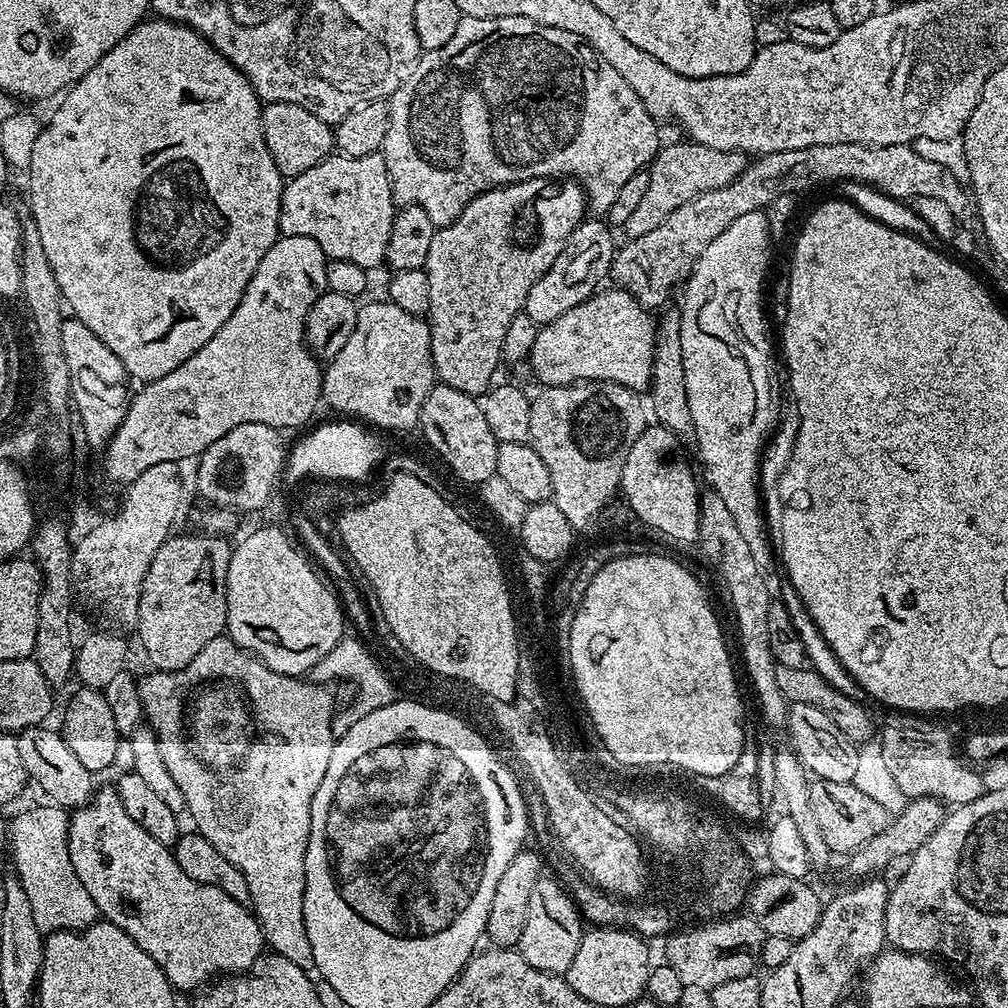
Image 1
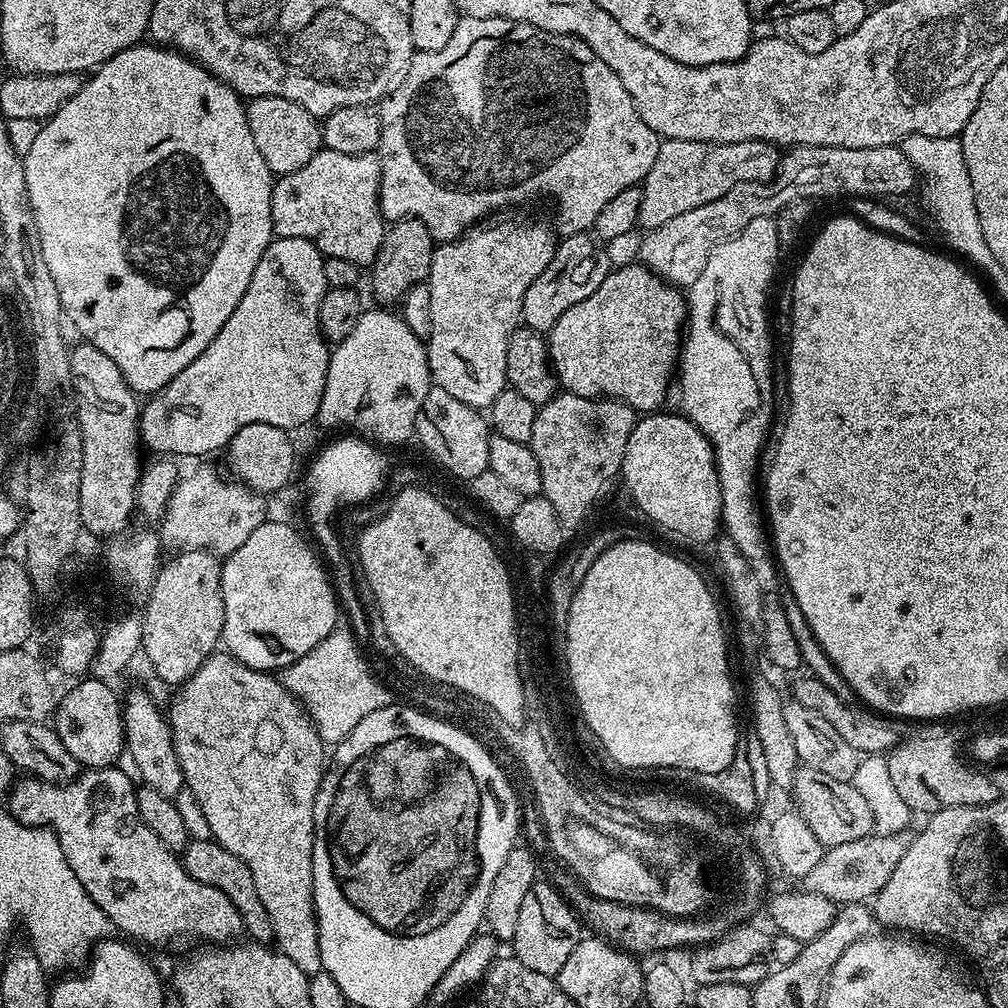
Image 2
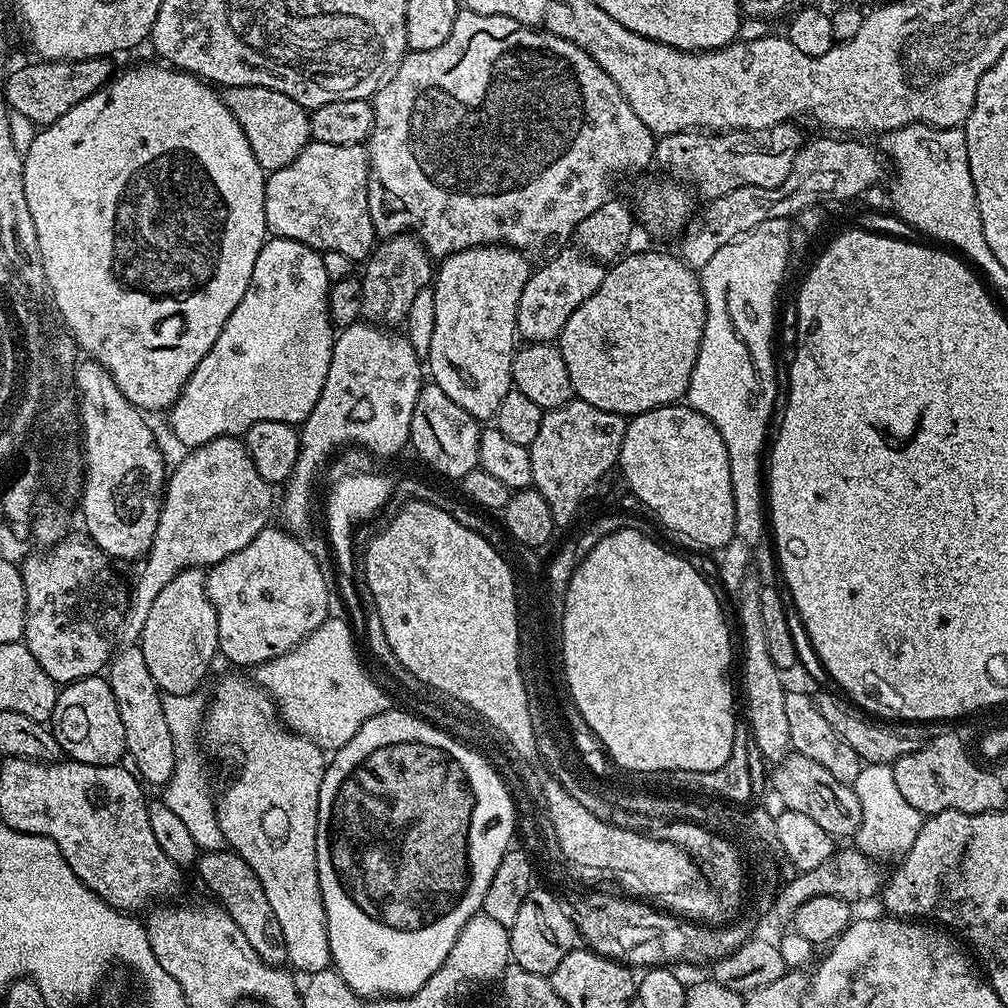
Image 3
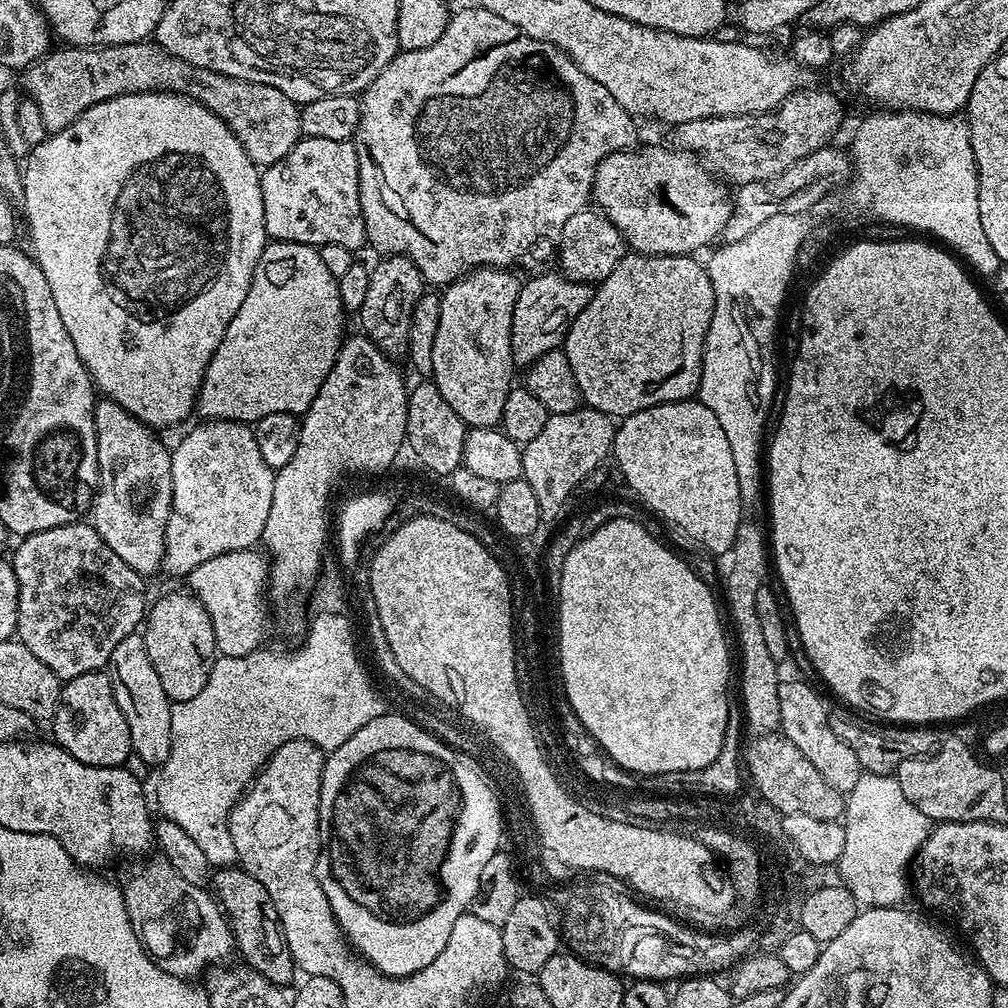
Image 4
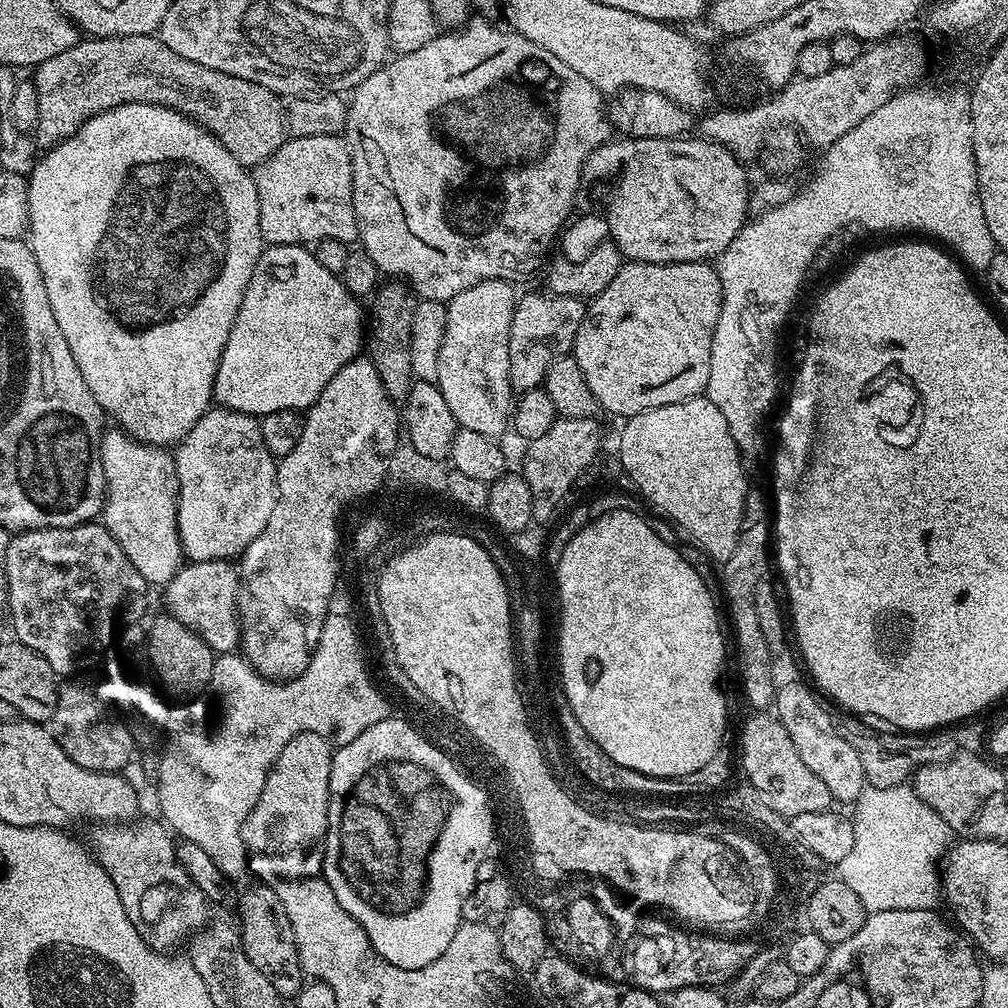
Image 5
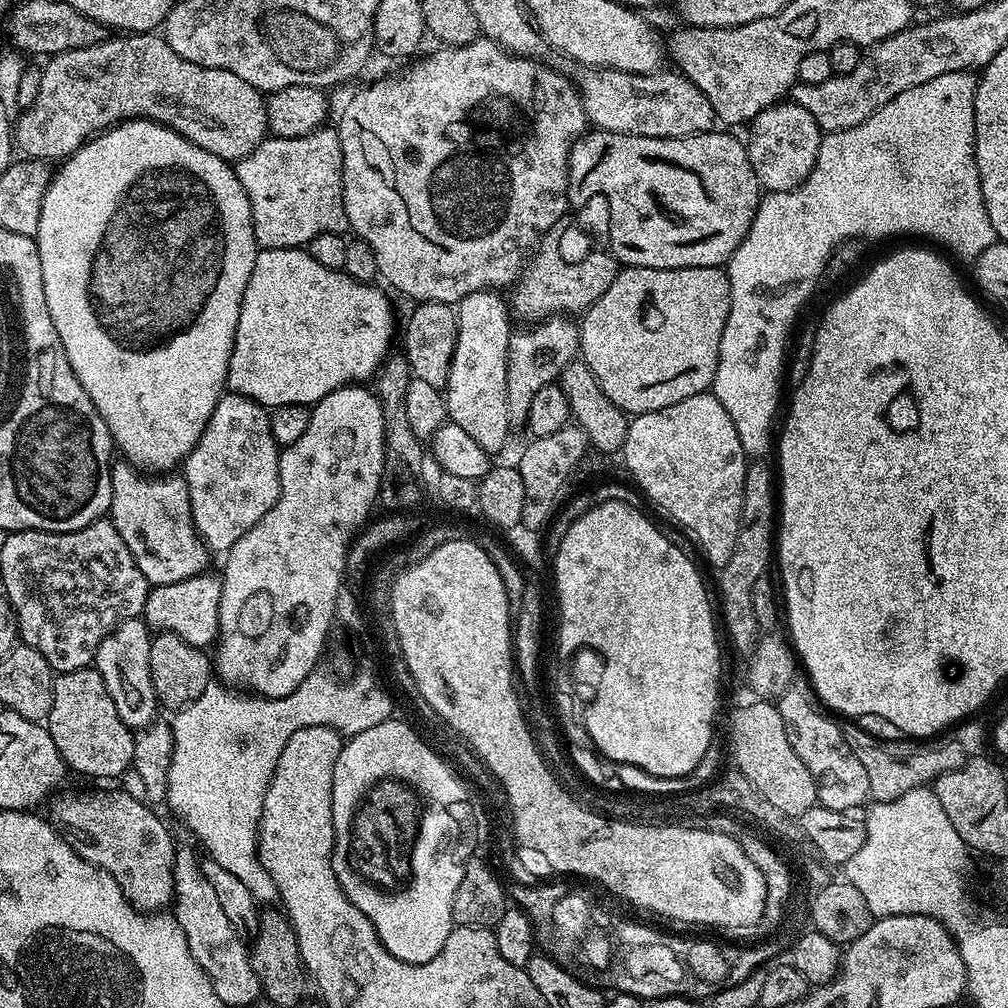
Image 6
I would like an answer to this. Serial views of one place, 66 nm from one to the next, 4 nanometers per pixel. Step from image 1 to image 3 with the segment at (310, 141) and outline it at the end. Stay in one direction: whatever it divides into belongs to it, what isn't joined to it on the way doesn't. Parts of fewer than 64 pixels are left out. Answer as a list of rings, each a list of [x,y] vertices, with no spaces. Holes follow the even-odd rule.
[[[238,86],[227,89],[222,99],[228,105],[230,114],[234,114],[242,126],[246,142],[250,142],[250,150],[264,167],[265,173],[276,172],[294,162],[294,158],[298,158],[300,151],[309,144],[312,134],[308,121],[310,112],[294,102],[294,98],[262,86]]]

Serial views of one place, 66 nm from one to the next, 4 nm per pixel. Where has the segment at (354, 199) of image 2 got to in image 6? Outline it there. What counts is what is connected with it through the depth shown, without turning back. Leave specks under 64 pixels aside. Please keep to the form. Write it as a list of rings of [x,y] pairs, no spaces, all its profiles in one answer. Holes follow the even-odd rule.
[[[335,127],[315,128],[305,136],[294,138],[265,138],[254,151],[246,154],[246,158],[235,161],[234,167],[238,182],[242,182],[242,190],[246,190],[246,198],[250,198],[254,238],[261,249],[304,248],[318,234],[343,233],[348,228],[342,182],[342,146]]]

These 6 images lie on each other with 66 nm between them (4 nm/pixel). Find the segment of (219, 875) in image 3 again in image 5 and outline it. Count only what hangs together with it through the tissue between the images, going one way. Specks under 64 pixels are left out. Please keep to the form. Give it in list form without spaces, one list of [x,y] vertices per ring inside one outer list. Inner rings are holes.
[[[259,882],[249,883],[248,886],[240,896],[240,946],[246,958],[250,958],[250,962],[258,966],[266,978],[270,978],[270,986],[274,986],[280,996],[295,998],[304,988],[306,977],[298,958],[290,918],[286,918],[286,906],[282,906],[278,894],[274,894],[270,886]]]

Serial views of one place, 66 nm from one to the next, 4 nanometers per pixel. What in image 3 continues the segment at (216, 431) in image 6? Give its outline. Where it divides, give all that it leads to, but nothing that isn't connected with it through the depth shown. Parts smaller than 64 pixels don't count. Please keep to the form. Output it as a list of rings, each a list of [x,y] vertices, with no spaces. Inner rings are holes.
[[[229,434],[227,436],[215,436],[214,439],[200,444],[197,448],[191,449],[187,453],[188,457],[177,466],[176,469],[171,469],[170,475],[166,480],[166,487],[162,497],[162,503],[160,506],[160,517],[158,518],[158,530],[154,530],[154,542],[151,548],[146,553],[146,559],[143,561],[144,569],[140,572],[140,577],[136,580],[136,588],[131,589],[130,599],[128,602],[128,609],[124,612],[124,621],[120,624],[120,630],[118,633],[119,639],[123,641],[125,645],[132,646],[137,643],[142,634],[142,626],[146,626],[146,614],[150,614],[150,606],[154,606],[154,598],[158,594],[158,590],[162,590],[162,586],[166,586],[166,582],[170,582],[170,578],[174,578],[179,572],[185,572],[188,568],[195,566],[211,566],[217,564],[218,561],[224,560],[230,554],[234,554],[238,550],[242,550],[242,546],[246,546],[251,540],[262,531],[262,529],[269,527],[270,520],[268,520],[268,511],[273,511],[274,500],[272,504],[272,492],[273,489],[262,478],[262,474],[258,474],[256,469],[256,463],[252,461],[252,453],[248,451],[247,443],[243,439],[237,438],[235,435]]]

